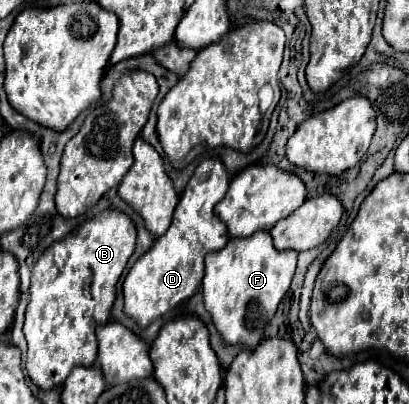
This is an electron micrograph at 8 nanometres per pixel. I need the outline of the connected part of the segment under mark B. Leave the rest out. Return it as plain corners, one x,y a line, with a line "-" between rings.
115,208
103,210
73,230
69,238
49,246
31,272
29,306
23,334
27,338
27,372
43,388
65,382
73,366
93,366
97,358
95,326
105,324
115,302
115,286
135,250
137,228
133,220

